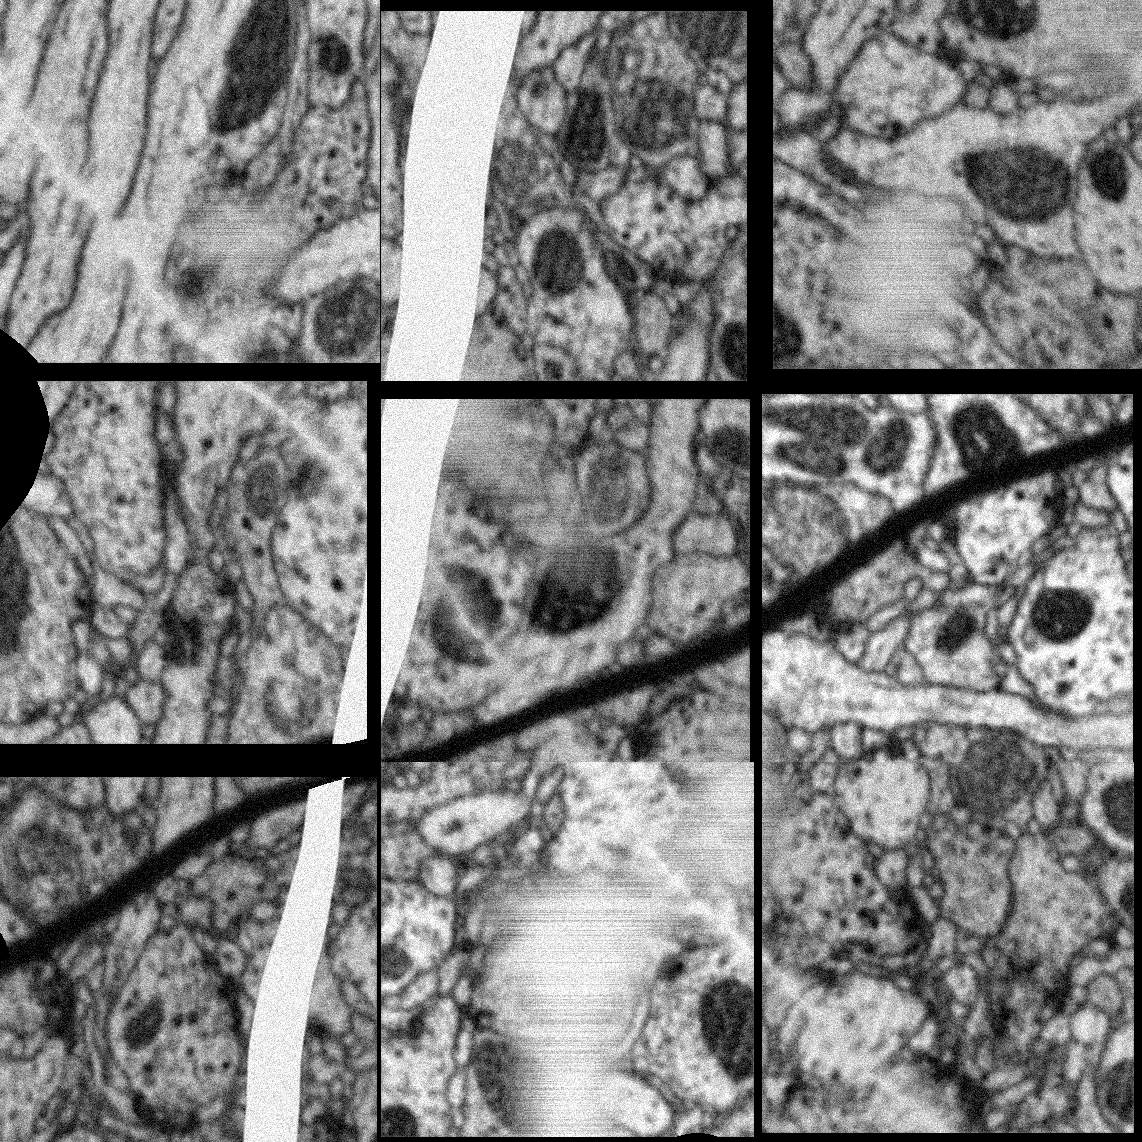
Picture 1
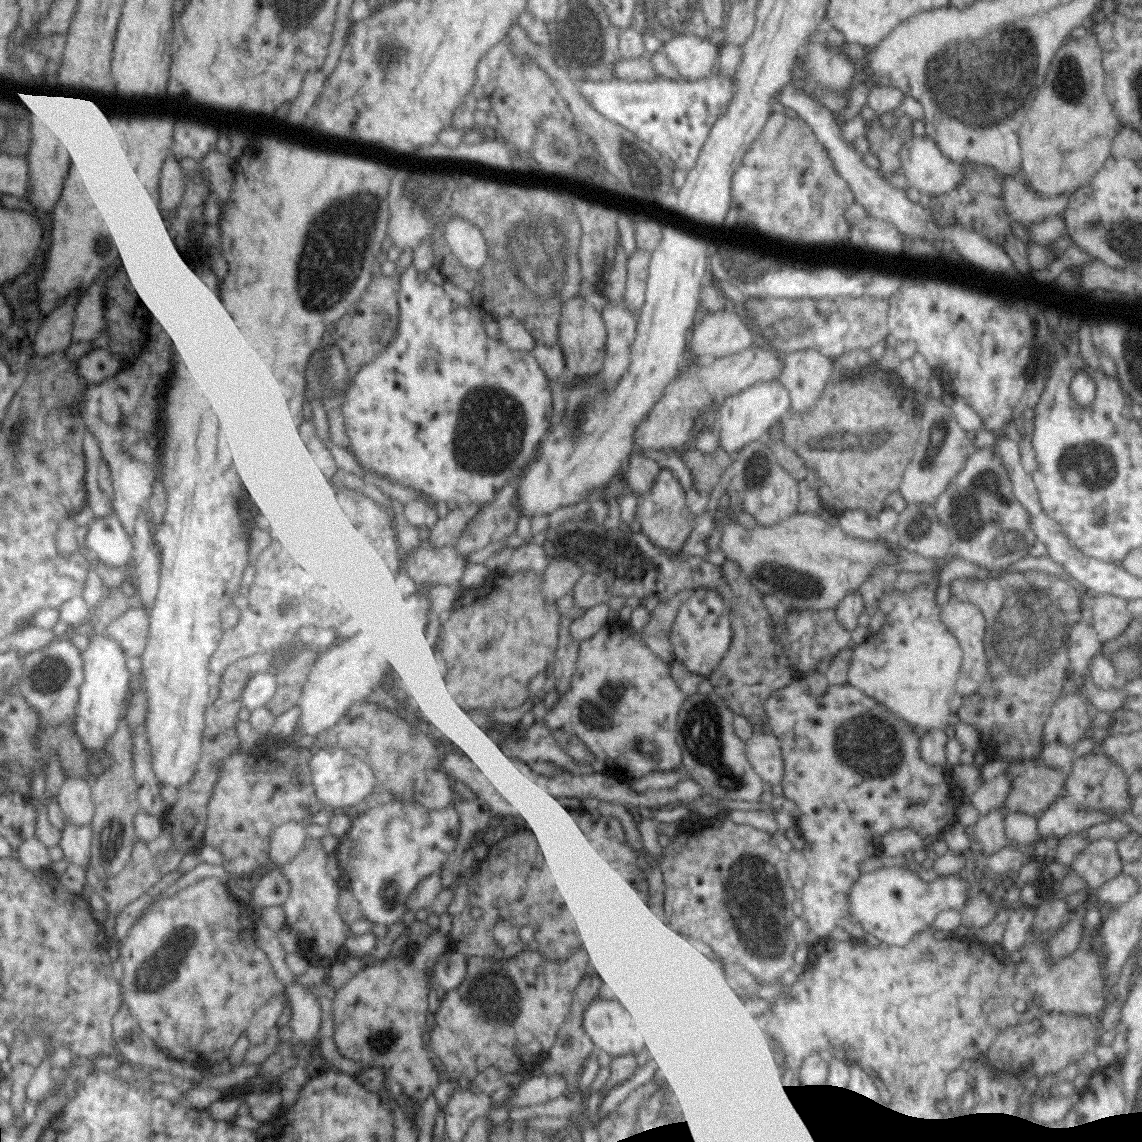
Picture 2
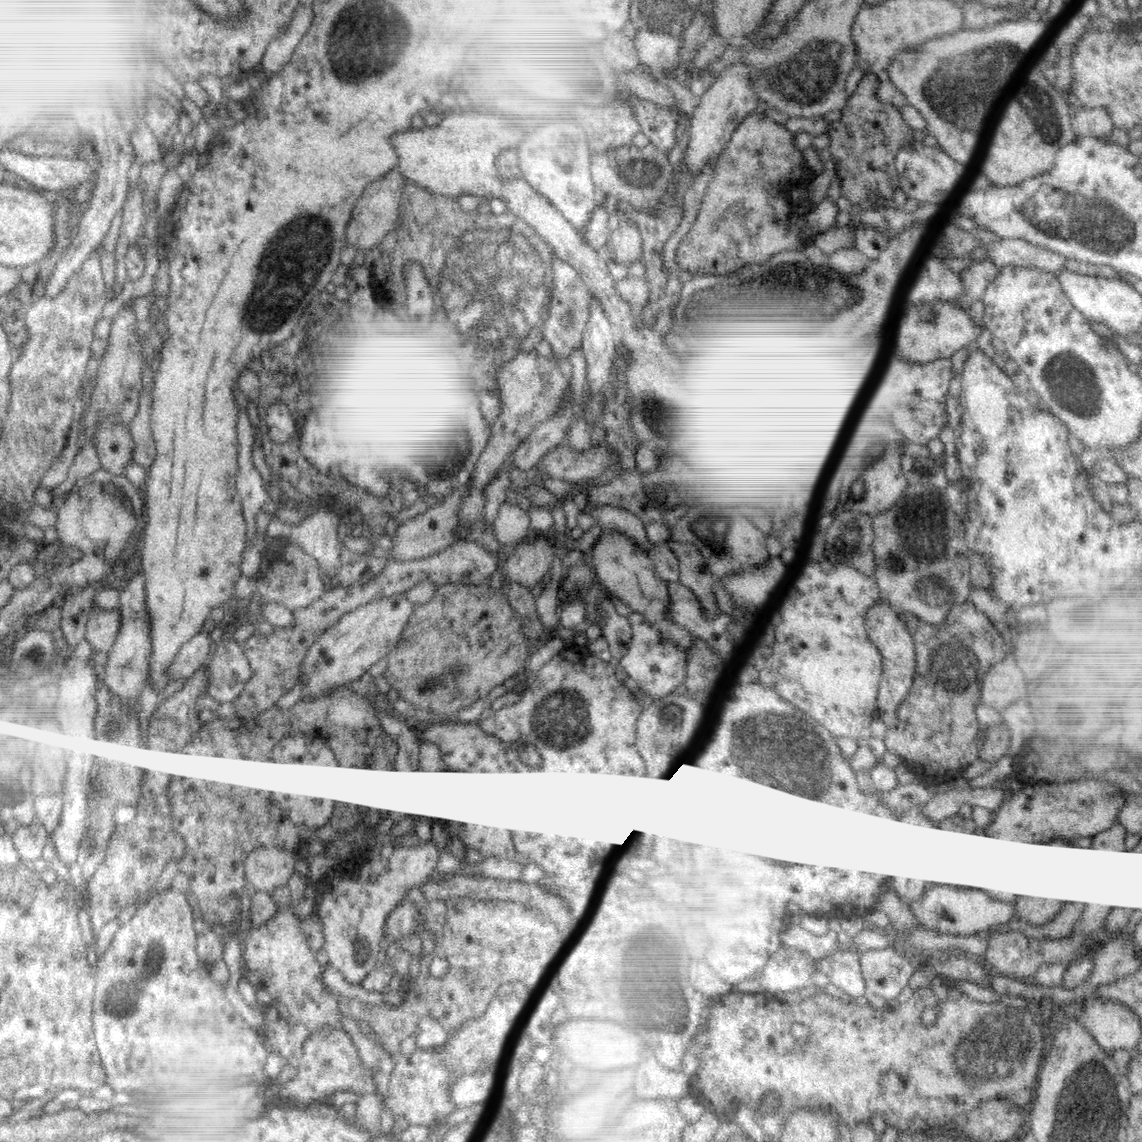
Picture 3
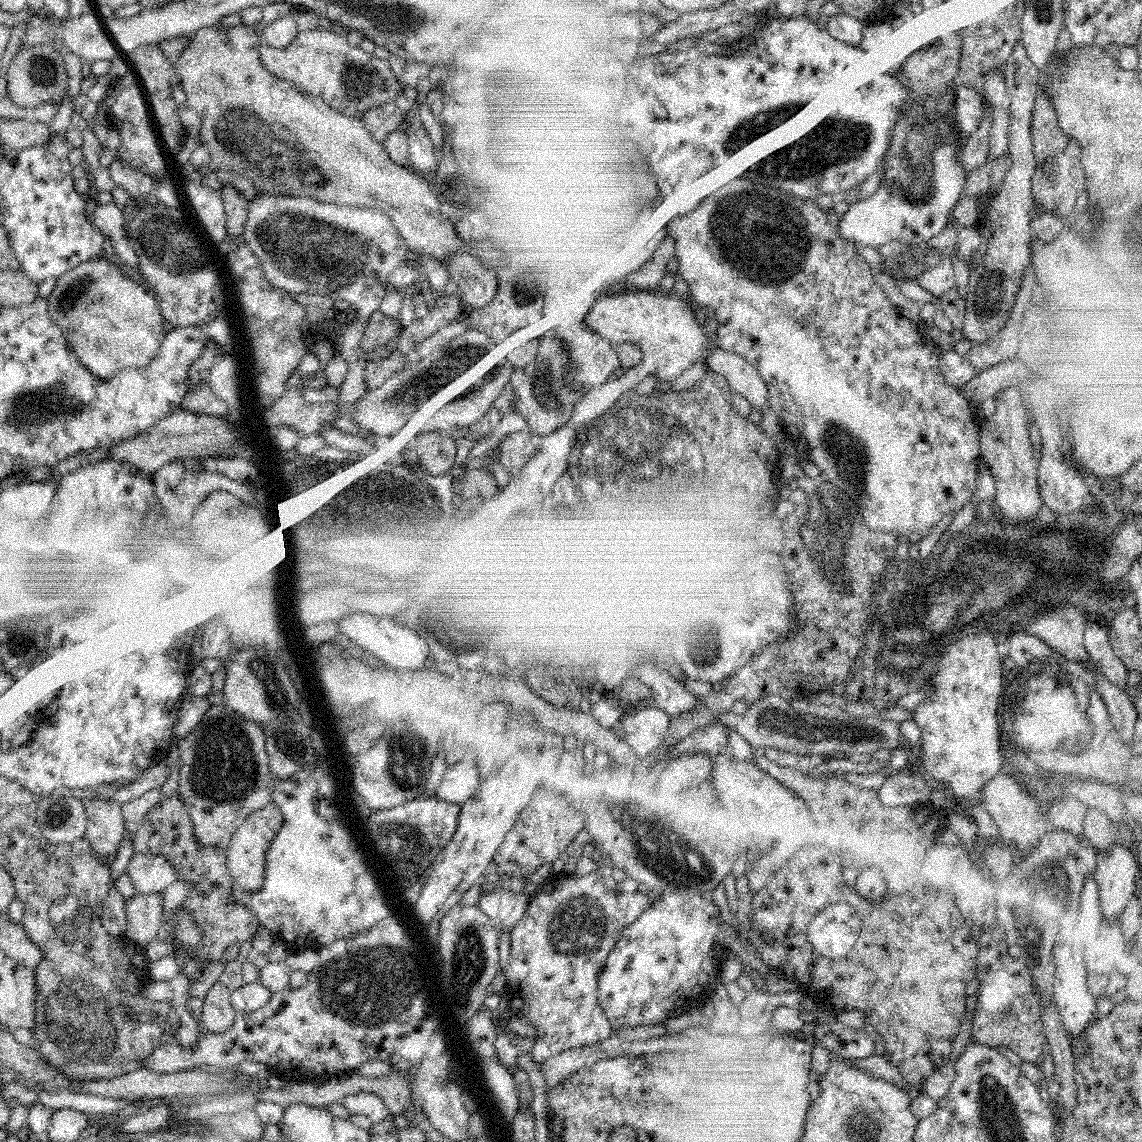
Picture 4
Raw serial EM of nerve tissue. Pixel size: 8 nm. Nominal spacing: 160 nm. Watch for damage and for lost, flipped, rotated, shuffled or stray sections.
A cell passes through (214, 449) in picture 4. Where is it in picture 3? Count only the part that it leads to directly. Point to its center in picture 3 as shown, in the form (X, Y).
(1016, 252)

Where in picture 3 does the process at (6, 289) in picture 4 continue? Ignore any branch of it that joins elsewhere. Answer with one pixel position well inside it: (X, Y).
(1094, 121)

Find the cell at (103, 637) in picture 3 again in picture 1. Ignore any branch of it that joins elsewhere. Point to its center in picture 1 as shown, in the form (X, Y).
(146, 698)

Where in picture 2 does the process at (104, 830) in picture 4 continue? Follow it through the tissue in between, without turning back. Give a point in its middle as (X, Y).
(1111, 618)

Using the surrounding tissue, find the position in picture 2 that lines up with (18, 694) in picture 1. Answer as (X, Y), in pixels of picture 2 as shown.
(17, 615)

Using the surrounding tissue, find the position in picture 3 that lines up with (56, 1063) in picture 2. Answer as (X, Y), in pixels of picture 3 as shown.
(27, 1082)

